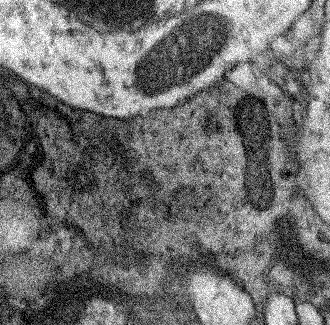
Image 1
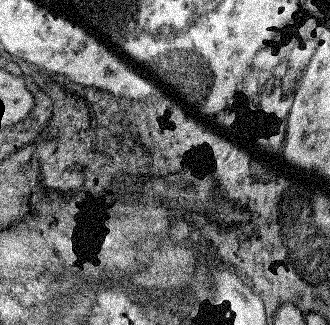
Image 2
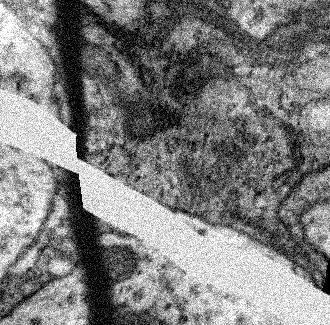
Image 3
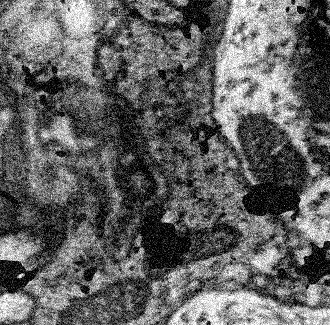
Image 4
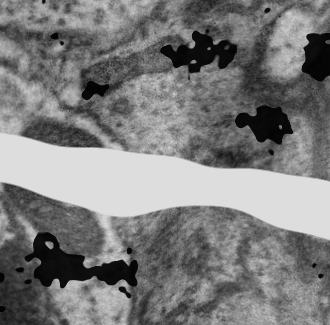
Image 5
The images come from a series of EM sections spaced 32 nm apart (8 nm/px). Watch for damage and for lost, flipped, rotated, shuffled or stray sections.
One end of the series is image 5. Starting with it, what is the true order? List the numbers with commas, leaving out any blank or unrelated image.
5, 1, 3, 2, 4

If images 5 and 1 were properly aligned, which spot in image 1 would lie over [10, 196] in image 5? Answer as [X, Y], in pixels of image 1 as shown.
[195, 16]

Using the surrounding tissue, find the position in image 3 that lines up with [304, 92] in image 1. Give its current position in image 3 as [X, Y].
[50, 225]

